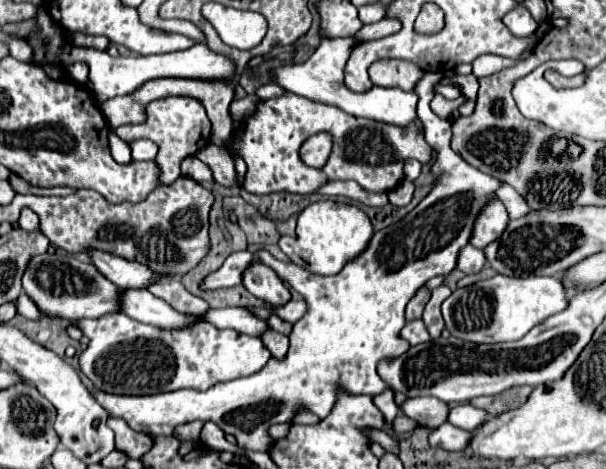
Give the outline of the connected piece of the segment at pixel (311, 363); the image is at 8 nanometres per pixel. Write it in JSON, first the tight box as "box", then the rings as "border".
{"box":[92,72,502,452],"border":[[[425,72],[424,76],[418,80],[415,92],[418,94],[418,118],[424,124],[424,136],[426,142],[432,146],[436,152],[436,160],[430,168],[432,176],[436,176],[436,182],[428,196],[410,212],[406,214],[400,222],[380,230],[374,234],[370,240],[366,252],[362,252],[362,258],[352,260],[342,268],[342,272],[334,276],[318,276],[312,272],[306,272],[304,268],[298,268],[296,264],[284,264],[278,262],[266,248],[260,248],[258,260],[262,260],[266,266],[270,266],[282,280],[286,280],[296,292],[304,296],[308,302],[308,312],[302,320],[298,320],[292,328],[290,334],[290,352],[286,354],[284,360],[274,360],[270,358],[268,364],[246,378],[230,380],[226,384],[216,384],[214,388],[206,392],[194,392],[194,390],[182,390],[182,392],[162,392],[162,394],[152,394],[152,396],[118,396],[118,394],[108,394],[102,390],[92,390],[92,396],[98,400],[100,406],[106,408],[106,412],[114,418],[122,418],[128,422],[128,426],[136,432],[152,434],[152,436],[172,436],[174,428],[178,424],[194,422],[194,420],[212,420],[216,422],[226,434],[236,436],[238,448],[240,450],[254,450],[254,452],[268,452],[270,446],[274,444],[272,436],[268,434],[268,428],[278,422],[290,422],[296,408],[304,406],[310,408],[320,420],[324,420],[336,400],[336,388],[342,386],[344,390],[352,394],[380,394],[388,386],[382,382],[382,378],[376,374],[376,364],[378,360],[386,356],[400,356],[406,352],[410,346],[406,340],[402,340],[400,330],[404,326],[404,308],[408,300],[434,276],[448,276],[458,262],[460,250],[470,242],[474,220],[480,216],[482,208],[496,198],[496,190],[502,186],[502,182],[494,176],[488,176],[470,164],[466,164],[452,148],[450,148],[450,120],[438,118],[430,110],[430,102],[434,97],[434,86],[443,78],[440,72]]]}

